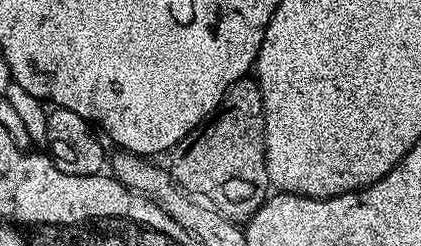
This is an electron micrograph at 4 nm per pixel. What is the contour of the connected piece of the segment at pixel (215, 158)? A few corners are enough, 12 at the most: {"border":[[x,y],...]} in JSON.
{"border":[[256,79],[167,159],[176,184],[249,221],[271,192]]}

